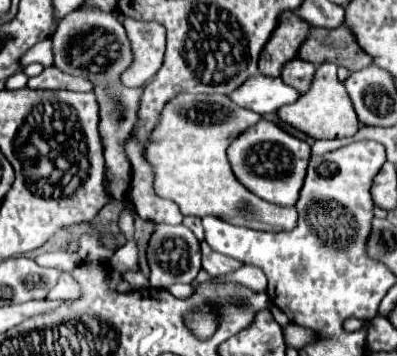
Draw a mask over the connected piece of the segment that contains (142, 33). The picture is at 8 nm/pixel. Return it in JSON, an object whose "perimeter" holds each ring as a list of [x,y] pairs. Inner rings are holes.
{"perimeter":[[[125,19],[123,27],[131,41],[135,61],[119,75],[119,81],[127,87],[139,87],[147,83],[163,63],[165,29],[159,23],[143,23],[135,19]]]}

